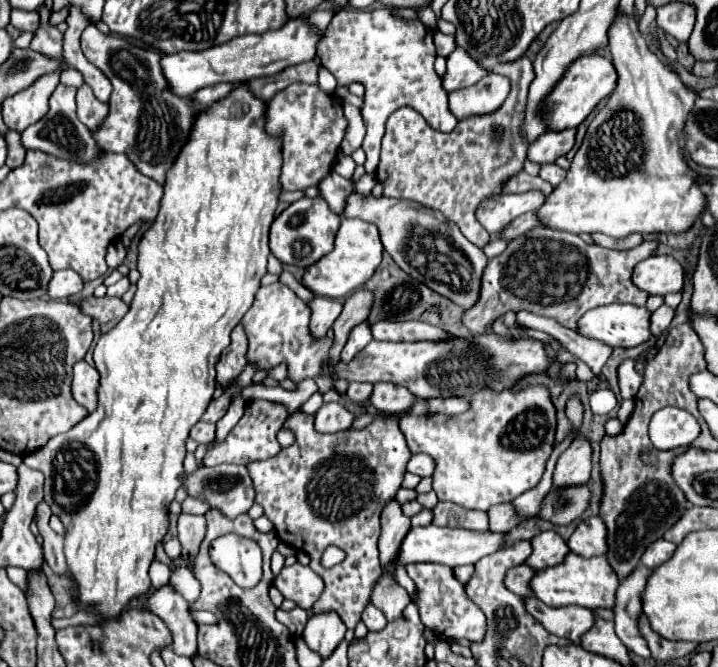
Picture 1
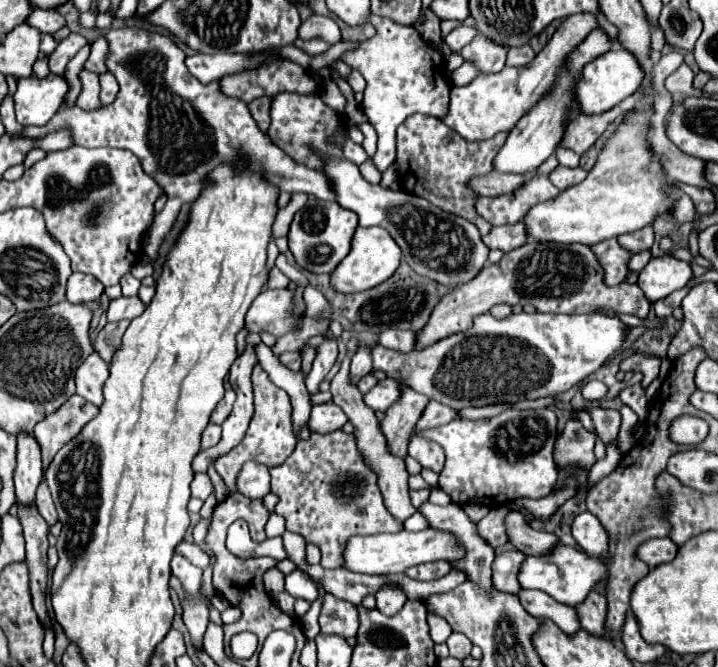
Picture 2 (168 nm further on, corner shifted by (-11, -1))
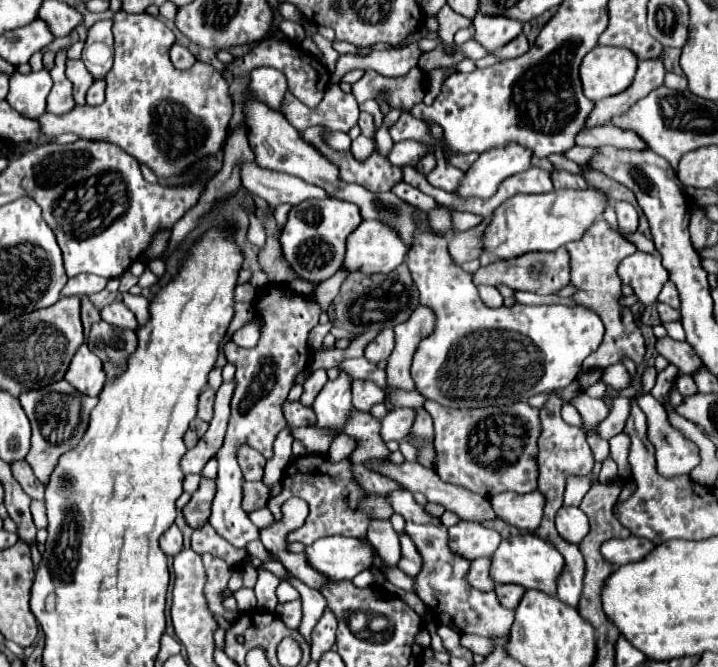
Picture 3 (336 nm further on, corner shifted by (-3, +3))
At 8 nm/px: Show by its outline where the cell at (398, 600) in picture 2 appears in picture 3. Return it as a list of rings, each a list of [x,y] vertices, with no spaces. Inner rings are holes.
[[[377,520],[375,524],[371,524],[367,538],[371,540],[371,544],[375,544],[375,548],[383,560],[383,566],[395,568],[401,558],[401,548],[399,548],[399,534],[391,528],[391,524]]]

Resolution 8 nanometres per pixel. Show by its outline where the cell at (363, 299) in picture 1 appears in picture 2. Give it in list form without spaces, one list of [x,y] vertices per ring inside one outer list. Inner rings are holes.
[[[349,340],[347,344],[349,352],[345,354],[343,358],[343,364],[341,364],[341,370],[337,372],[337,376],[331,380],[331,394],[333,394],[333,402],[345,412],[347,420],[353,424],[353,436],[355,436],[355,442],[357,442],[357,448],[359,452],[363,452],[363,462],[379,476],[379,488],[383,492],[383,498],[385,498],[385,506],[389,508],[389,512],[405,522],[411,514],[415,514],[415,506],[411,504],[409,500],[409,486],[407,486],[407,478],[409,478],[409,472],[405,470],[405,462],[399,460],[397,456],[391,454],[391,450],[387,450],[387,438],[381,434],[381,422],[377,420],[375,412],[371,408],[365,406],[363,402],[363,394],[359,392],[357,386],[351,384],[349,380],[349,362],[353,358],[353,354],[357,352],[357,340]]]

